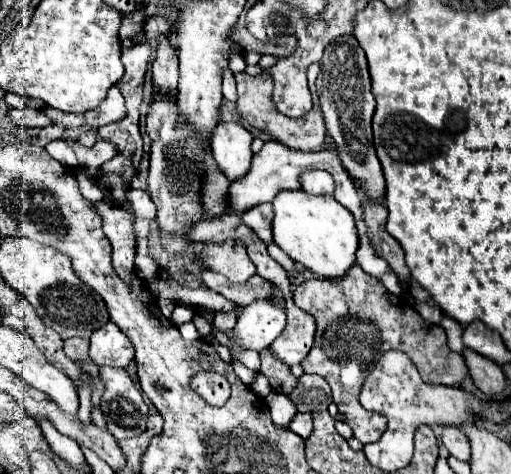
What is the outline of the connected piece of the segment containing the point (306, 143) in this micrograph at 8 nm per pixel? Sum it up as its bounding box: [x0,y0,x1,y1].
[235,64,325,152]

